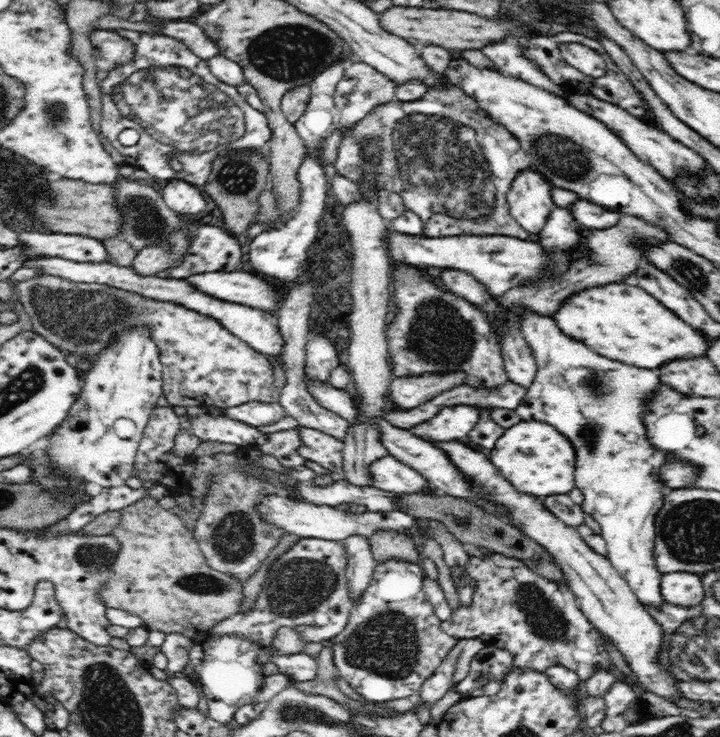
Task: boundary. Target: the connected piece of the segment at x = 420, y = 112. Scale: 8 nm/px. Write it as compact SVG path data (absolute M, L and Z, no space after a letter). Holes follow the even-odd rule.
M449 83L438 88L428 88L422 98L412 102L394 100L374 107L362 118L350 135L360 144L370 137L380 141L380 154L374 158L375 180L383 191L396 193L403 199L405 208L415 213L424 223L422 236L440 238L446 236L512 236L520 240L533 239L509 212L507 193L514 177L530 166L530 155L519 148L518 140L506 127L494 121L474 98L461 88ZM450 206L456 206L452 212Z

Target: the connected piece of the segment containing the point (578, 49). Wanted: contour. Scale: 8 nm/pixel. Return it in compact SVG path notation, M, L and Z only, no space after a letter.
M574 42L560 44L558 46L562 56L570 66L580 70L580 72L598 78L607 73L607 64L602 55L593 48Z

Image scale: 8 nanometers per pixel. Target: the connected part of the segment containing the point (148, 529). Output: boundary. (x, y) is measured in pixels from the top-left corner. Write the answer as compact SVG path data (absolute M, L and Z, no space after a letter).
M144 496L142 500L118 511L120 511L120 522L110 532L120 544L120 552L112 562L114 578L110 578L106 586L100 588L98 594L106 608L122 609L138 615L149 631L184 634L193 642L200 642L214 624L238 613L244 602L242 579L230 573L220 572L206 563L206 557L194 533L184 525L182 518L160 508L158 500L149 496Z

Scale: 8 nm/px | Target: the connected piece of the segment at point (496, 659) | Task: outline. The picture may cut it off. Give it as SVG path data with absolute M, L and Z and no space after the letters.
M485 645L470 662L470 672L464 680L460 680L452 691L467 697L470 693L488 682L502 681L513 666L512 654L494 645Z

